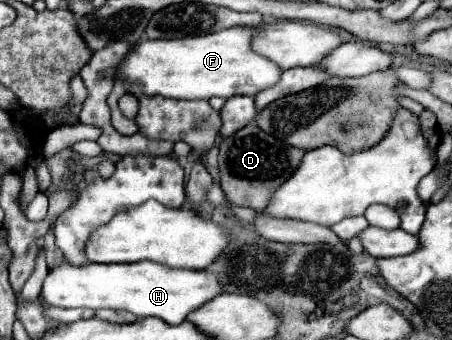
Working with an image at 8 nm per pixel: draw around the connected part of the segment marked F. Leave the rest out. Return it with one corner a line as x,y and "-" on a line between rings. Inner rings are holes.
232,27
212,35
184,39
142,41
138,49
118,65
120,77
140,81
146,95
166,95
172,99
210,99
230,95
256,95
280,81
282,69
268,57
252,51
252,27

